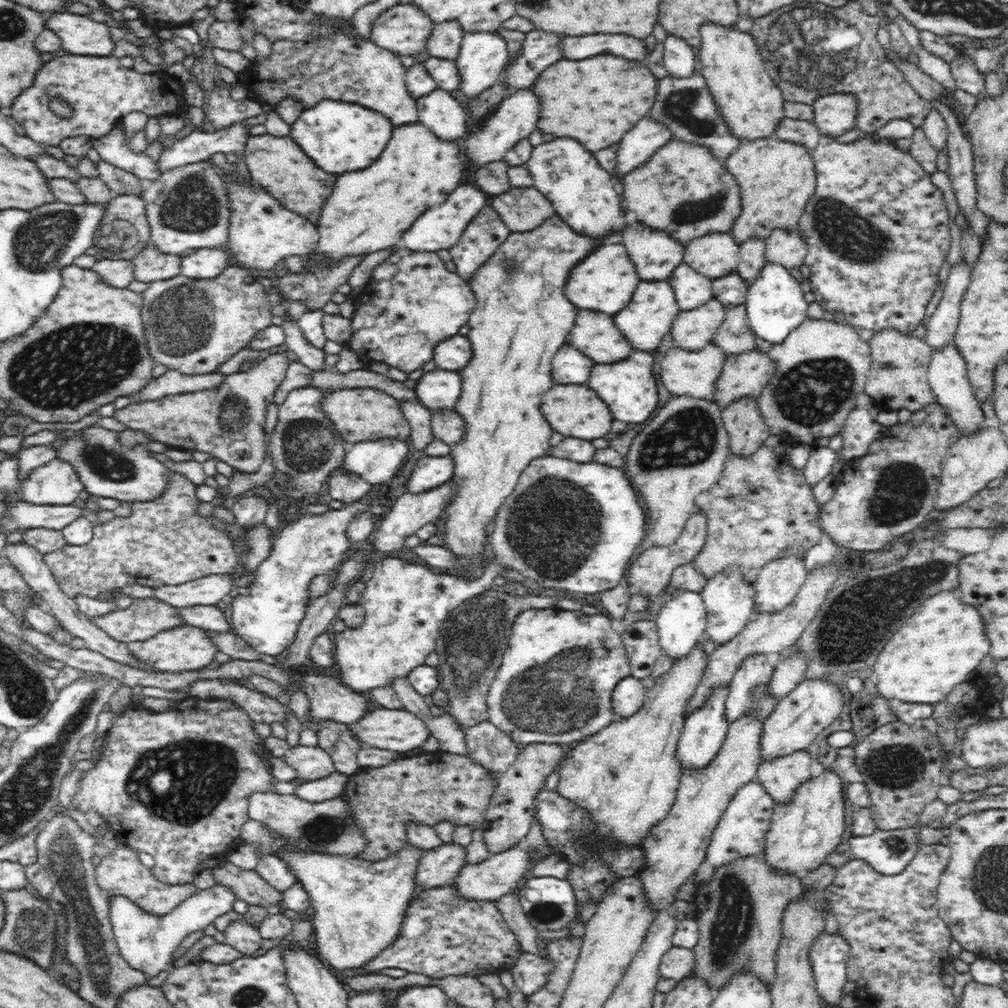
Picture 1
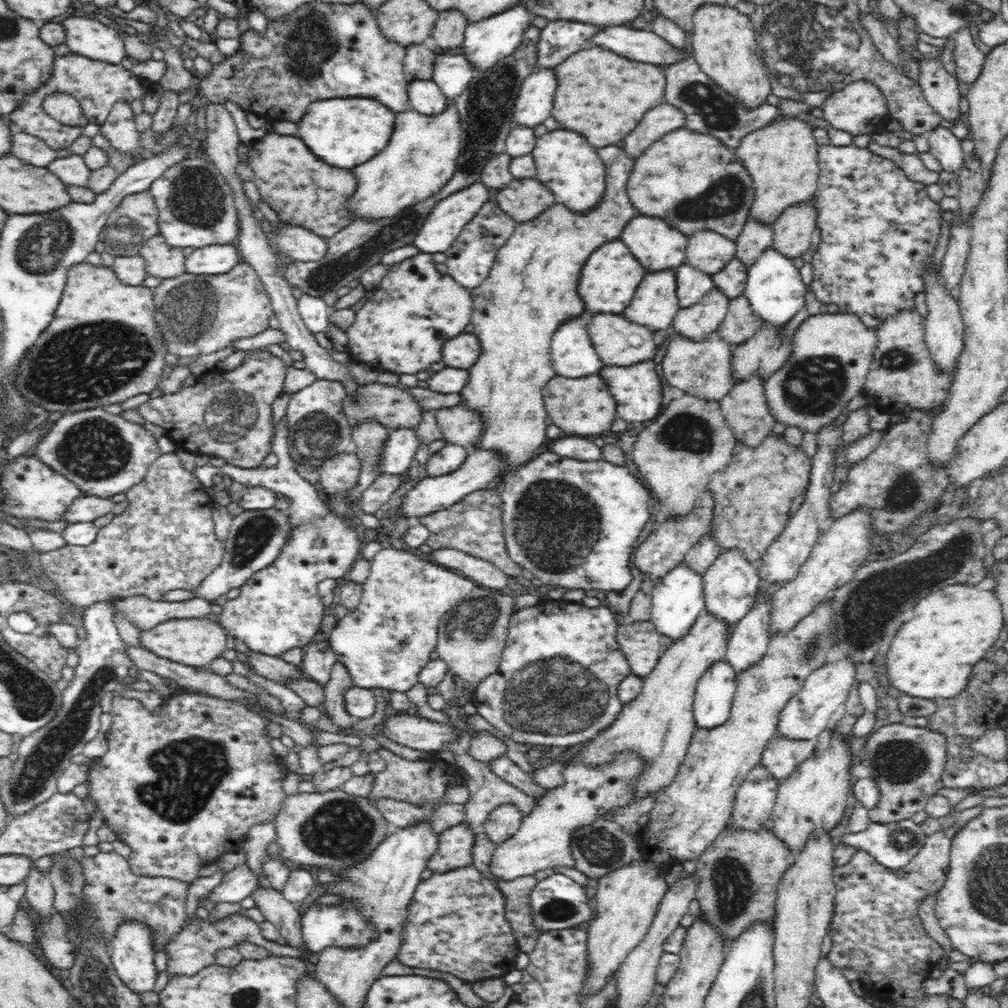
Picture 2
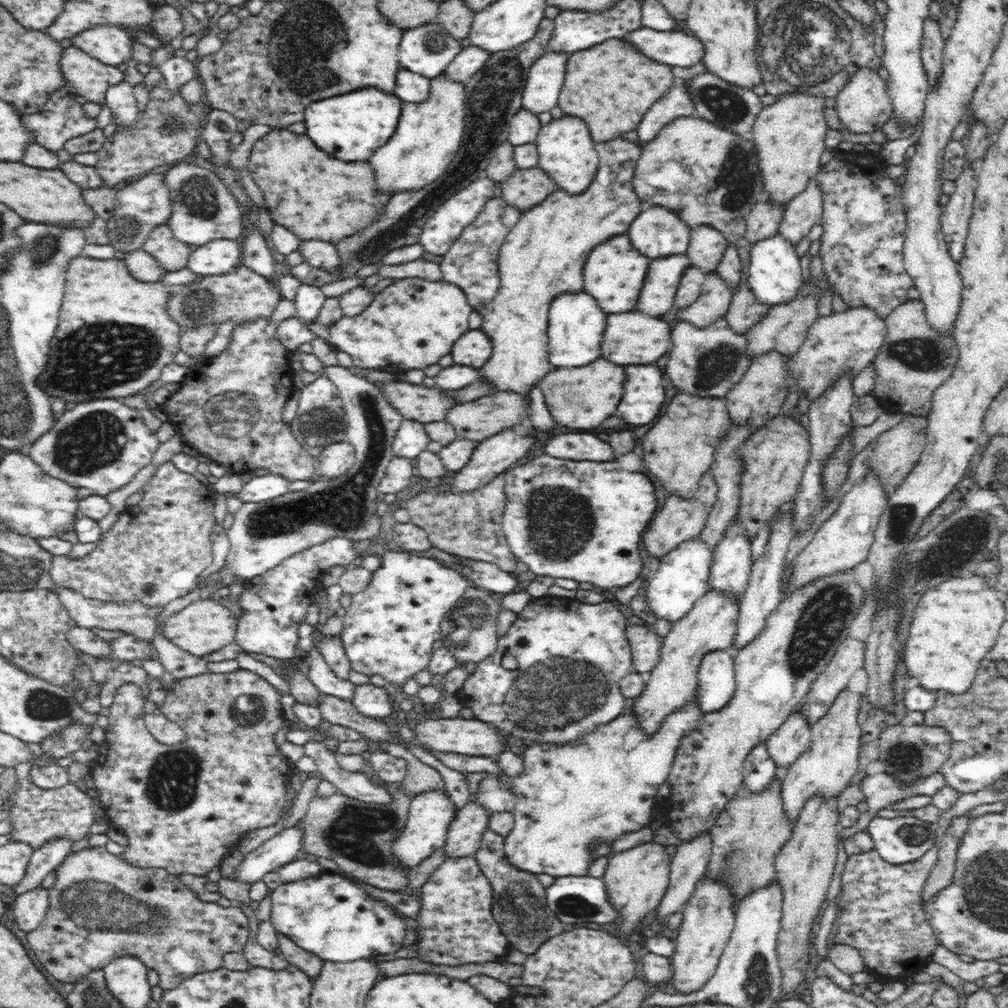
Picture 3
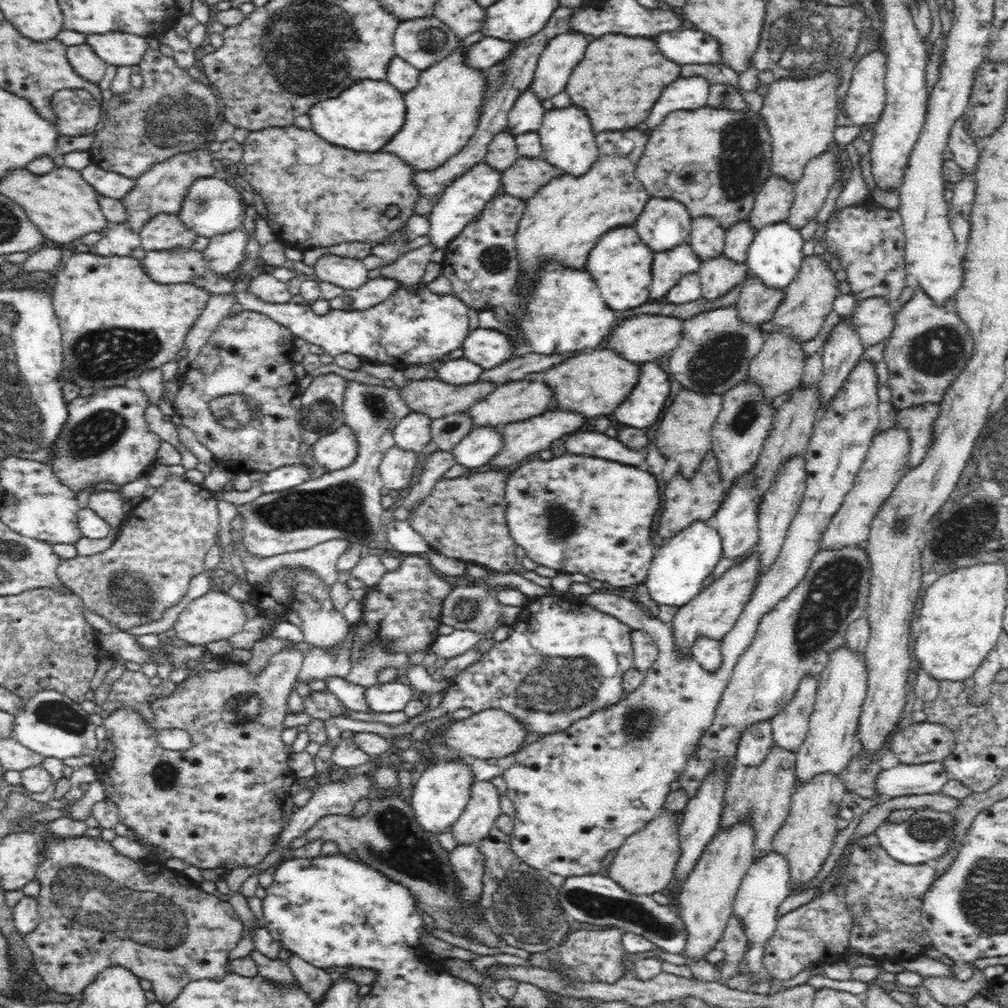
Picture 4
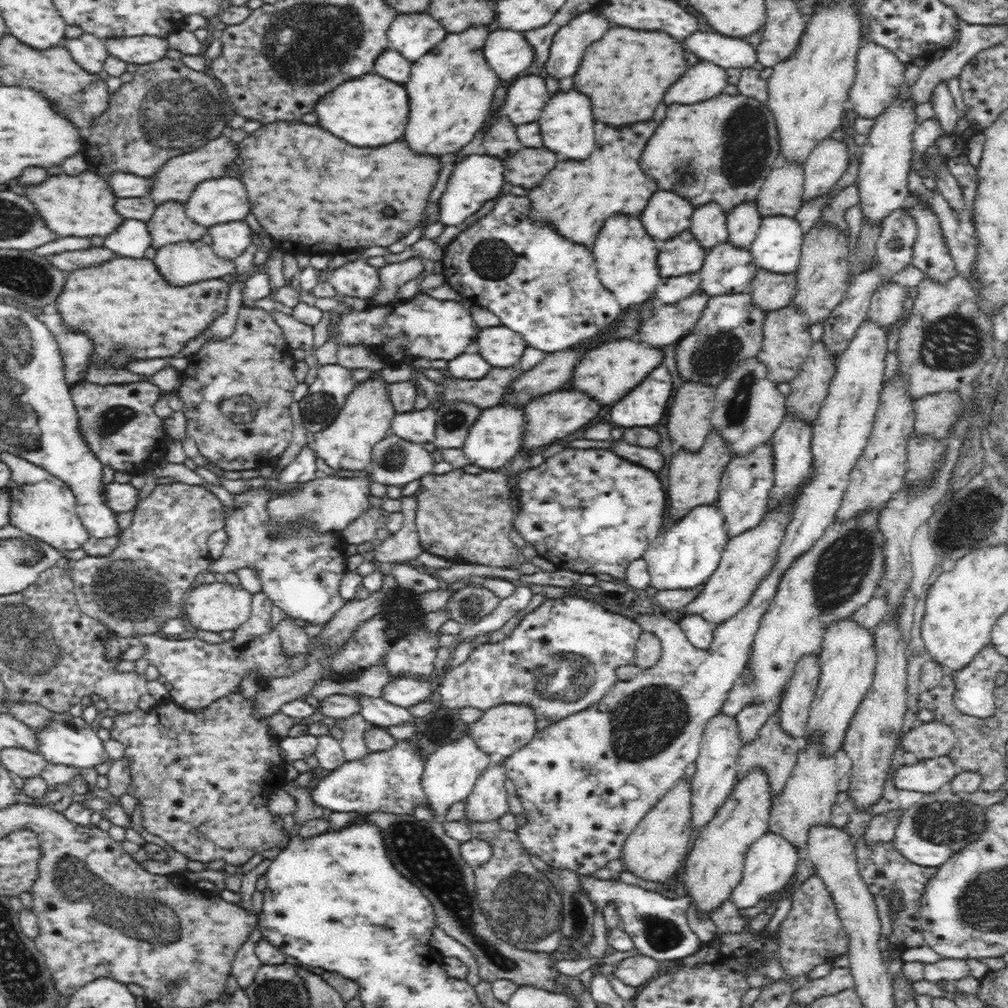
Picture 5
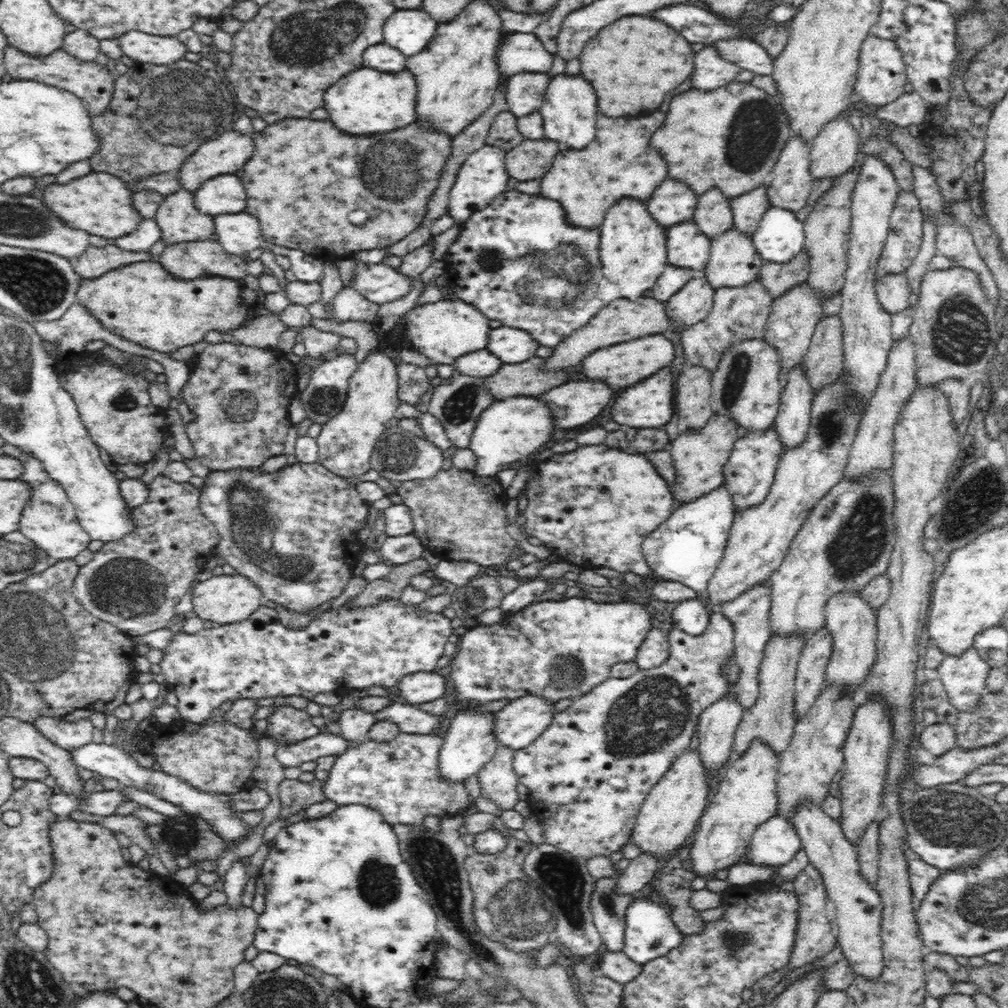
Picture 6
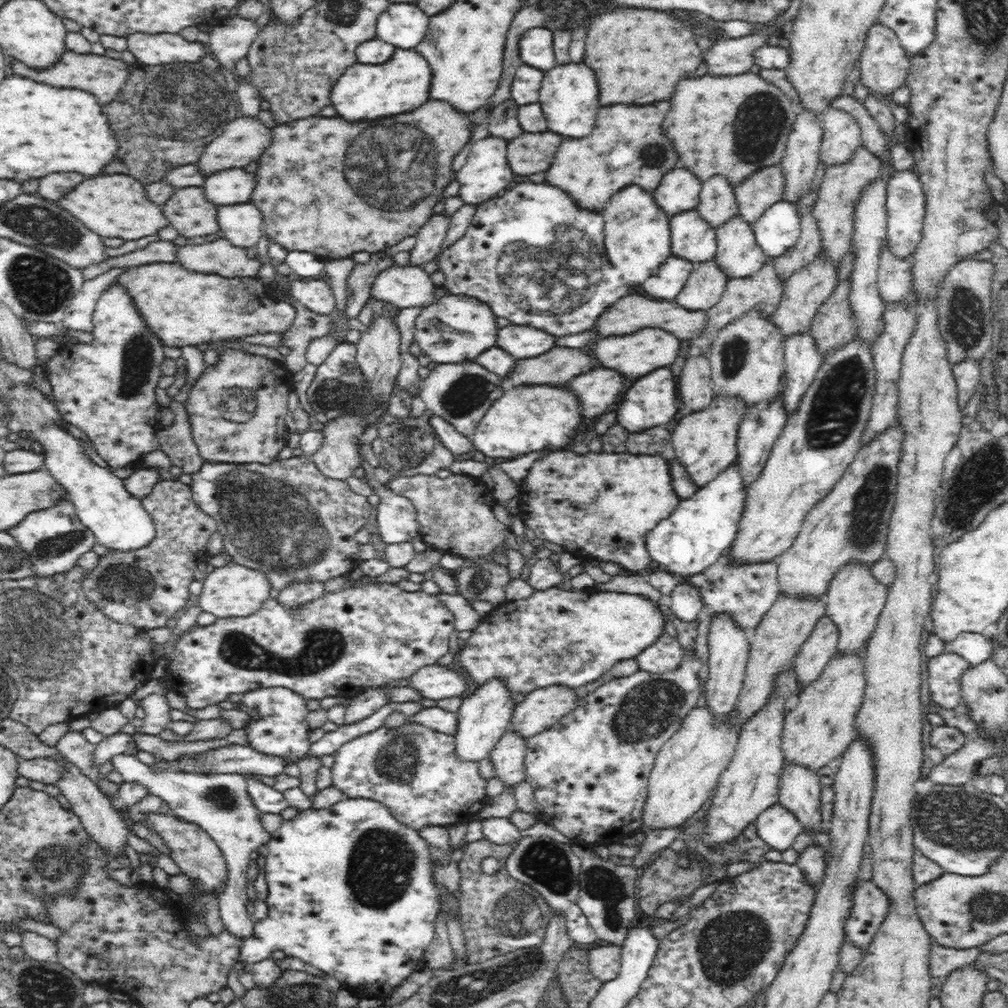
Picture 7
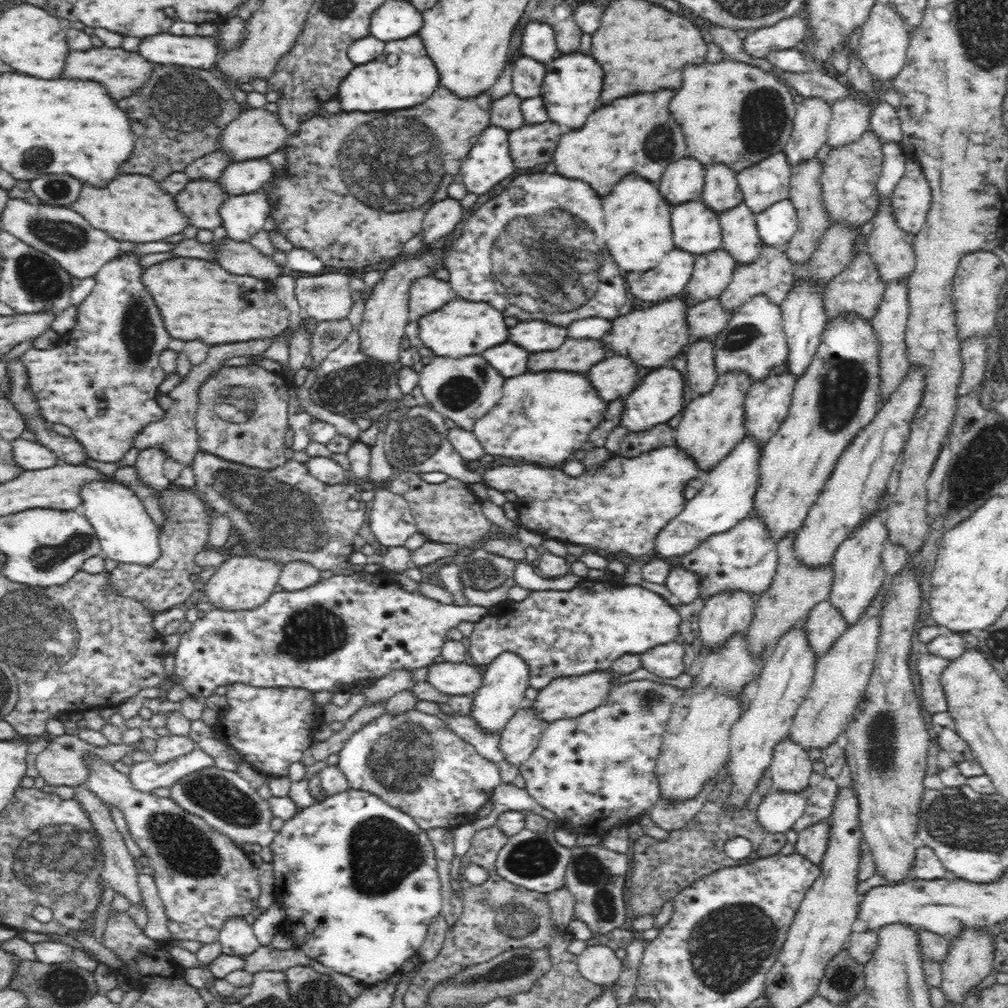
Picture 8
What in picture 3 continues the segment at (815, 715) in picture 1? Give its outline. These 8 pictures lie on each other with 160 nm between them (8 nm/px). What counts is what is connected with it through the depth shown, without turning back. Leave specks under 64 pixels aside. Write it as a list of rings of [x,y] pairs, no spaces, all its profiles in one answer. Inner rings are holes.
[[[849,635],[841,642],[835,657],[829,662],[830,666],[818,676],[798,705],[810,725],[826,714],[838,692],[849,686],[853,675],[863,669],[864,658],[864,641]]]

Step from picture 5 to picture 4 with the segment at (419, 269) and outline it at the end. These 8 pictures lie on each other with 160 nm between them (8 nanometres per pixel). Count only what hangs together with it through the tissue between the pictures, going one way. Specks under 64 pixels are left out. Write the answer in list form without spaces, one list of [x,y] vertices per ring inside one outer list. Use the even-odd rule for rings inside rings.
[[[380,275],[356,290],[343,289],[340,296],[329,301],[329,305],[332,309],[364,310],[384,302],[384,299],[400,288],[401,283],[395,278]]]

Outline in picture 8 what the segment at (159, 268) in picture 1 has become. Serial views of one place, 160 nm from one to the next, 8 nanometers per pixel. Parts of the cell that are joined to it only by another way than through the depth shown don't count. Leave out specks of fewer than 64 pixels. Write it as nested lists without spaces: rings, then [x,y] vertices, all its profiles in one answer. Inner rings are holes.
[[[198,178],[186,184],[186,188],[176,196],[176,204],[180,212],[190,218],[194,228],[213,231],[223,225],[219,210],[226,197],[226,192],[218,185],[218,181]]]

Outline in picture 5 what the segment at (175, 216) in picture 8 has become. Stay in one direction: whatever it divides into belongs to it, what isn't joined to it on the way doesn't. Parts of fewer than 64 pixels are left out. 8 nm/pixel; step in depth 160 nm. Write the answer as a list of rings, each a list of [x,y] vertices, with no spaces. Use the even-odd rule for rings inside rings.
[[[84,172],[80,176],[66,176],[66,174],[50,176],[40,186],[28,186],[26,196],[33,202],[48,228],[58,237],[105,237],[112,234],[125,219],[114,208],[117,196],[114,196],[112,187],[106,184],[102,176],[94,172]]]

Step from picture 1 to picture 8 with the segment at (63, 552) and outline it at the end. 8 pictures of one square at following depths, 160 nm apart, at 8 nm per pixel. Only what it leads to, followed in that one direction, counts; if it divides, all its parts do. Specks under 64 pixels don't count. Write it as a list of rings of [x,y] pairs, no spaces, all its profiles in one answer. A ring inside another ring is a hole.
[[[186,488],[164,489],[164,492],[160,492],[158,504],[162,504],[162,510],[168,516],[168,520],[174,520],[168,522],[160,534],[162,554],[151,565],[118,563],[118,568],[111,572],[112,582],[120,590],[124,588],[126,596],[134,596],[134,600],[140,601],[154,614],[170,610],[186,598],[190,598],[190,594],[194,592],[194,582],[190,576],[194,574],[195,556],[209,547],[208,538],[211,530],[209,512],[206,512],[205,504],[198,500],[198,496],[194,496],[194,492],[186,492]]]

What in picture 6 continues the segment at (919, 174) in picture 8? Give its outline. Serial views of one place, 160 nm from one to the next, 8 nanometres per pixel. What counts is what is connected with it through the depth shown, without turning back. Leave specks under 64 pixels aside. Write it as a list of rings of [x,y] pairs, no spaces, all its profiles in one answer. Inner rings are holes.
[[[900,190],[896,198],[895,209],[892,211],[889,220],[889,233],[877,264],[876,280],[884,274],[891,272],[898,274],[914,262],[914,258],[922,244],[922,212],[920,211],[919,200],[912,191]]]

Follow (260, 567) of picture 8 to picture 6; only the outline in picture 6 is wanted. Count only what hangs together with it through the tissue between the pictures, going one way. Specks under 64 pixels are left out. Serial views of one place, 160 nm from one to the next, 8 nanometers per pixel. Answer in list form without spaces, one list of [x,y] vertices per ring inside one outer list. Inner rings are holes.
[[[240,573],[214,575],[210,579],[200,581],[194,586],[194,612],[202,620],[212,620],[219,625],[231,624],[246,620],[263,605],[263,593],[245,575]]]

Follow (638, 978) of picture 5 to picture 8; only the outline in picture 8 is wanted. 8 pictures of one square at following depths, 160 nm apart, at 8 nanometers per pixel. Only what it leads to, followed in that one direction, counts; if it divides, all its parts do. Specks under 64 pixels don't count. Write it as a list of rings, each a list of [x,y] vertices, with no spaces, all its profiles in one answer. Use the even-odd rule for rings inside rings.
[[[588,946],[576,956],[580,974],[597,985],[612,985],[620,974],[620,959],[608,946]]]

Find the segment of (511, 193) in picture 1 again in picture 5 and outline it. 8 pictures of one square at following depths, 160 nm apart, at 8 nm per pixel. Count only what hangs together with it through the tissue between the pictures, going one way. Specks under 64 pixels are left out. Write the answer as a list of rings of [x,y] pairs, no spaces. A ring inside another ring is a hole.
[[[522,147],[516,154],[503,159],[505,181],[514,186],[532,189],[556,166],[558,158],[548,148]]]

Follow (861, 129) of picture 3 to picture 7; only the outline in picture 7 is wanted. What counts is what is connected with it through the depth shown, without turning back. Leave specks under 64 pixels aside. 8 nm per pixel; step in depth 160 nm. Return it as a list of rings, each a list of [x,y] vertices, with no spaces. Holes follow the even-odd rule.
[[[879,21],[871,26],[867,32],[868,40],[860,53],[860,78],[866,88],[879,94],[892,94],[894,90],[904,85],[908,76],[910,59],[904,47],[900,45],[900,39],[892,29],[885,28]]]

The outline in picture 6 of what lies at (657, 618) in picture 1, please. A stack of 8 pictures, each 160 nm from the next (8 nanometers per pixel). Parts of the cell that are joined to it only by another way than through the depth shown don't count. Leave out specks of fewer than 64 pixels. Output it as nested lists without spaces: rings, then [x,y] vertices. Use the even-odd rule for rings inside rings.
[[[723,483],[694,502],[684,502],[678,506],[668,521],[648,534],[641,544],[642,554],[651,572],[662,580],[676,580],[694,588],[696,598],[706,608],[708,618],[716,609],[710,602],[707,584],[725,552],[736,513],[732,493]]]

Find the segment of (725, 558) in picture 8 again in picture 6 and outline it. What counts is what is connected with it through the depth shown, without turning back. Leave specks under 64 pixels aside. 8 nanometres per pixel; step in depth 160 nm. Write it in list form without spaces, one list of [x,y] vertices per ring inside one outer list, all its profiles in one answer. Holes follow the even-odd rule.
[[[768,581],[752,586],[742,596],[732,601],[727,601],[722,607],[717,607],[720,612],[732,623],[733,641],[735,642],[735,661],[740,668],[740,677],[733,686],[734,696],[745,709],[750,709],[759,698],[759,669],[764,658],[764,644],[770,637],[769,610],[771,609]]]

